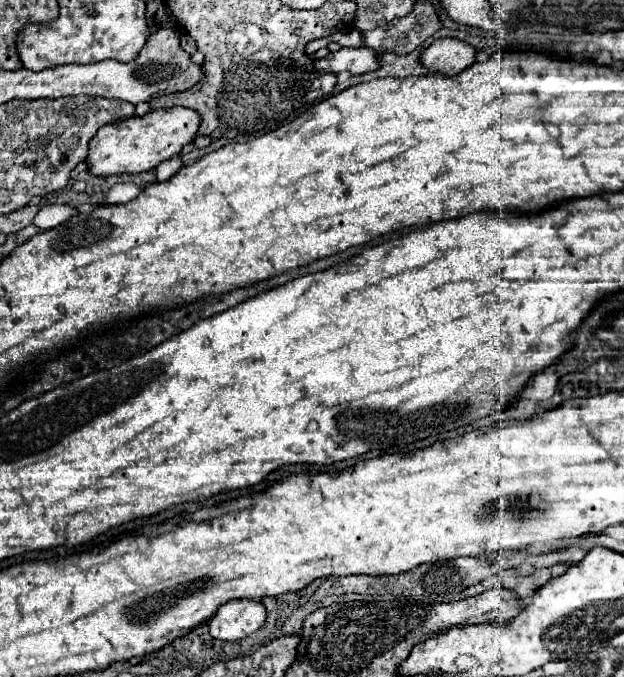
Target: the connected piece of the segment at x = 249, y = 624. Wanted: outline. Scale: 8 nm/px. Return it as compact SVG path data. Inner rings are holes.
M256 600L226 602L210 620L210 634L218 640L240 640L256 632L264 620L266 608Z

